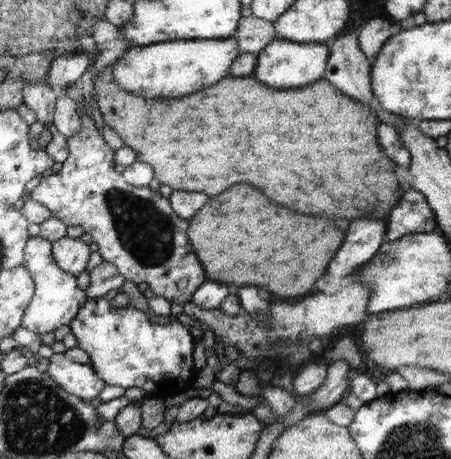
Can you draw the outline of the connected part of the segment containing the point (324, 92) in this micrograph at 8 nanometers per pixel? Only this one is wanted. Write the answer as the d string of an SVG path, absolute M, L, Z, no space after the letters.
M108 65L106 68L100 69L99 72L92 77L93 94L97 100L97 107L101 111L104 122L121 137L124 145L131 147L137 155L139 161L149 163L155 169L155 179L163 185L171 185L171 189L179 189L179 191L205 191L205 195L215 197L217 193L225 191L227 187L235 185L235 183L251 183L259 189L263 189L263 193L267 197L271 197L275 203L287 205L295 211L301 213L311 213L311 215L323 215L329 219L339 219L339 217L347 217L347 219L357 219L357 217L377 216L385 223L388 220L391 208L399 201L399 184L395 169L397 164L385 155L380 148L377 137L377 126L381 123L378 117L373 113L372 109L366 107L362 103L343 95L329 81L317 80L307 86L301 88L285 89L285 91L277 91L271 87L265 87L263 83L257 83L253 76L233 77L227 76L227 79L215 83L213 87L205 87L205 91L197 91L197 95L185 95L181 99L143 99L141 95L135 95L131 91L125 91L120 84L116 82L113 75L114 65Z

